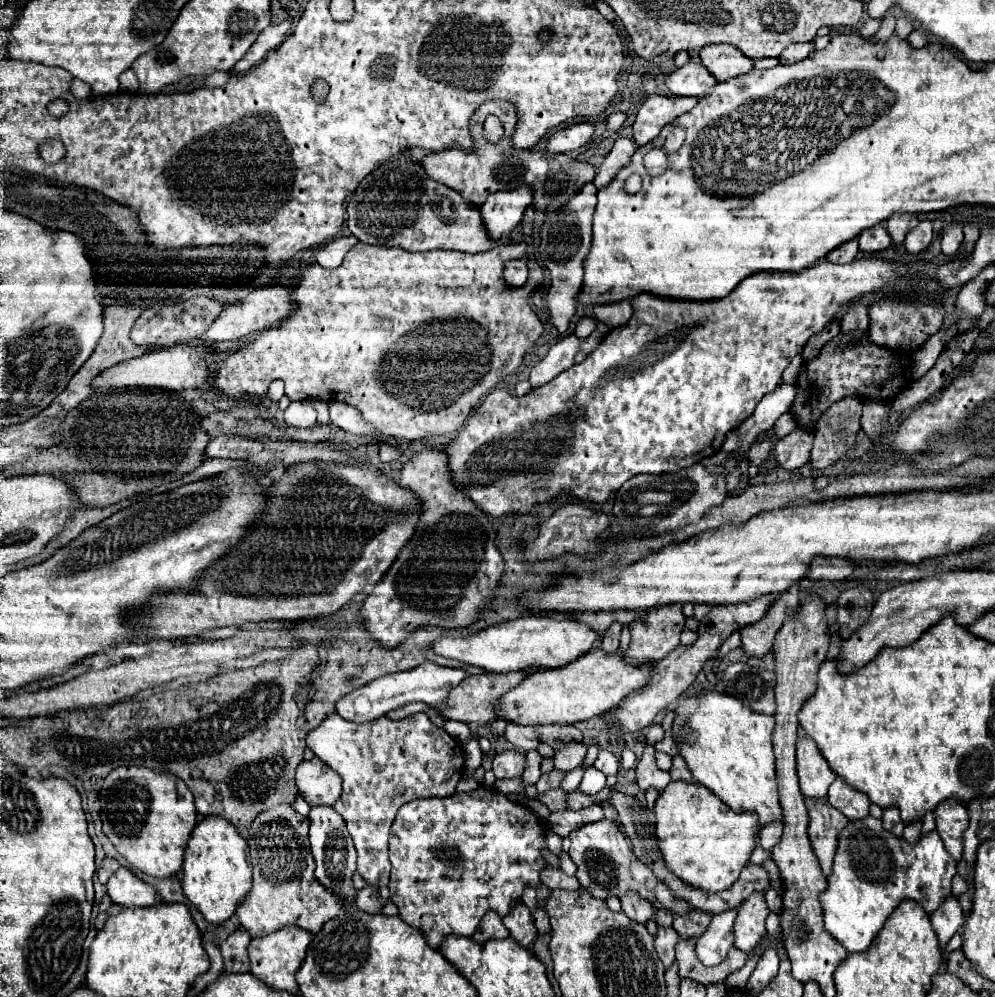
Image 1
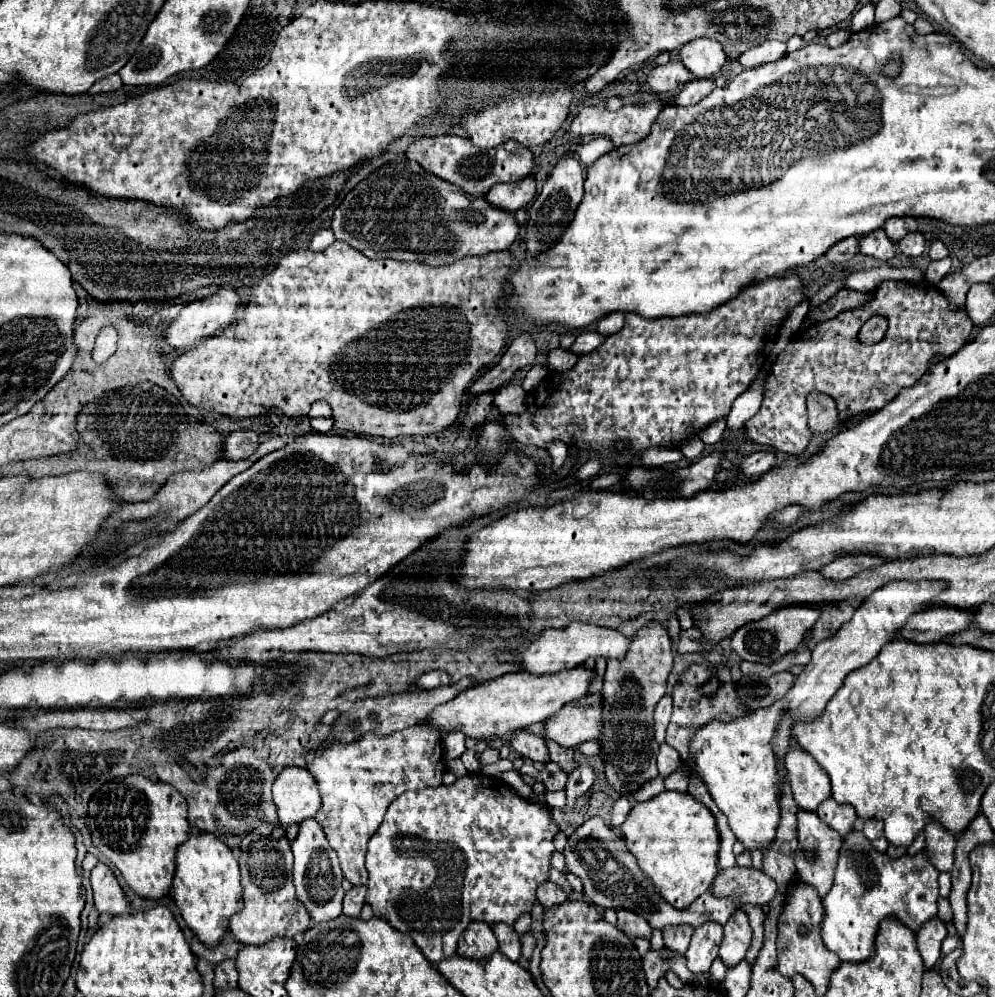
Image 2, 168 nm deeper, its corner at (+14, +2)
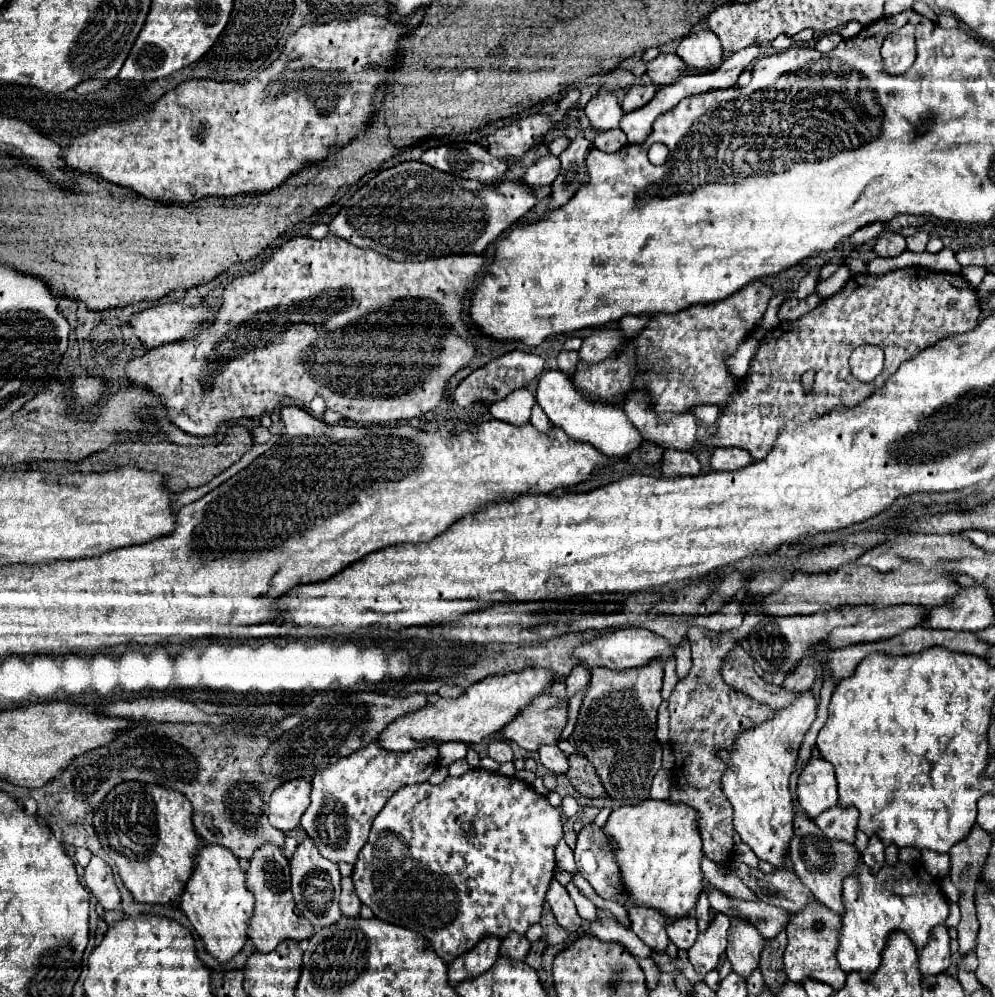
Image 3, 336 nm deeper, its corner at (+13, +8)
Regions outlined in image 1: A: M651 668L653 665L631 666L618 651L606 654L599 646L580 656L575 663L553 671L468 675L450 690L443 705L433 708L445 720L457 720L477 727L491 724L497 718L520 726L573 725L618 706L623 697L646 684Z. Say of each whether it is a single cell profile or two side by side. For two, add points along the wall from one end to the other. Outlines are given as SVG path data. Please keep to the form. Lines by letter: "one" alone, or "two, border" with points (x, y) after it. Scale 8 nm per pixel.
A: two, border (527, 673), (518, 683), (505, 691), (491, 704), (497, 717)

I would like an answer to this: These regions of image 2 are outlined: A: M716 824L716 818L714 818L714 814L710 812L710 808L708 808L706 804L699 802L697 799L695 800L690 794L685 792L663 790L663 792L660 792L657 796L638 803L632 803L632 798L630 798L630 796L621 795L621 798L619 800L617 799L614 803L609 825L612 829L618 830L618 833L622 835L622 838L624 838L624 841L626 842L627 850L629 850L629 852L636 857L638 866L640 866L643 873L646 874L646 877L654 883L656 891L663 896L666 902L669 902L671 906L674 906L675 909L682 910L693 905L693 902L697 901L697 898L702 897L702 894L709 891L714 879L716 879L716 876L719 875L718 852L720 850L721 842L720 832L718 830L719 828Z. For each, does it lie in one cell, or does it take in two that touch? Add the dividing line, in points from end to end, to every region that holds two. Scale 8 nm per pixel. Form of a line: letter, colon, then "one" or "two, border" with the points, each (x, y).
A: two, border (633, 803), (625, 820), (618, 829)

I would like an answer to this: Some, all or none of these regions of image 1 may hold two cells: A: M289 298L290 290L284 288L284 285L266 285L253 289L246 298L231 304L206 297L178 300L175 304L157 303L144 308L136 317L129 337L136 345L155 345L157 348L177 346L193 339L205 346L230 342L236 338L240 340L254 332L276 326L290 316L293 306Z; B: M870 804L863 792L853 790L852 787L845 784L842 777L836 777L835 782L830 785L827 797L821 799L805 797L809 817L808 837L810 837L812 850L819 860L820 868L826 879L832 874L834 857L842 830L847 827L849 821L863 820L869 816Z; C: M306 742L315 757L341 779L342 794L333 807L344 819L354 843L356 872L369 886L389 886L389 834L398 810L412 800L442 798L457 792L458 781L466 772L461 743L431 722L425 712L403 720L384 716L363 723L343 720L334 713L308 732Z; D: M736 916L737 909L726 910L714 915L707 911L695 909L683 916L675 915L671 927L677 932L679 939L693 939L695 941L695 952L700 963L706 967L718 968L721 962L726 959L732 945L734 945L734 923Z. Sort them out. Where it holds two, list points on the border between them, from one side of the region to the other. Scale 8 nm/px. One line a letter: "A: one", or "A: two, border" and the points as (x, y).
A: two, border (225, 303), (209, 327), (196, 338)
B: two, border (827, 797), (827, 801), (848, 821)
C: one
D: two, border (712, 914), (703, 934), (694, 940)

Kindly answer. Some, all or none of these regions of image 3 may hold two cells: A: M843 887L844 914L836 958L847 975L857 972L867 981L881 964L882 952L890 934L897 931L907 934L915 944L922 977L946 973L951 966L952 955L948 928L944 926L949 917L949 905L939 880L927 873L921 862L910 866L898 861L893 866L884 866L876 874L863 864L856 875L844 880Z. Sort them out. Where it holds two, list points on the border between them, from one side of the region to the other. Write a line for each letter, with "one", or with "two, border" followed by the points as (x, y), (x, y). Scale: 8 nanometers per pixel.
A: two, border (943, 924), (935, 925), (930, 930), (928, 940), (920, 953)

